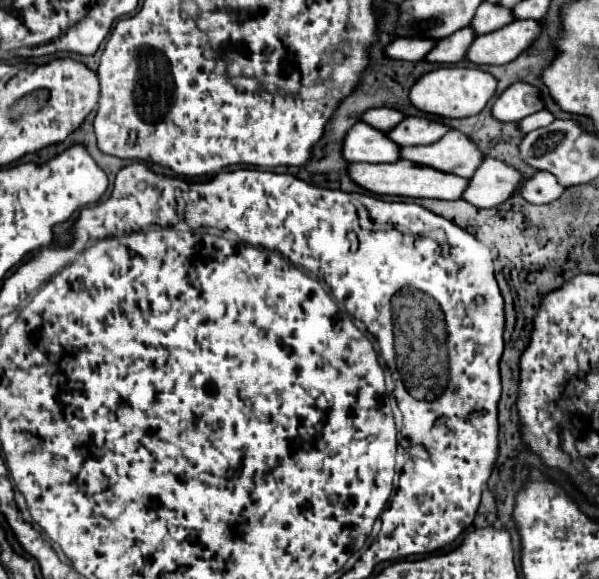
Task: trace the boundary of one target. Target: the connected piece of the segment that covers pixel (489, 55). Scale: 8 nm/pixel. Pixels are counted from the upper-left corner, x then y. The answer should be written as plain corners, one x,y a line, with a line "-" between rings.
513,21
497,31
475,37
465,57
475,65
505,65
521,55
539,33
541,25
537,21

